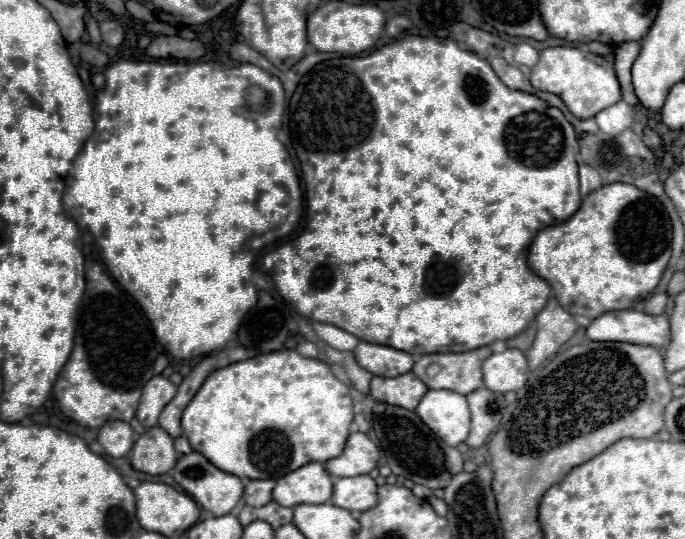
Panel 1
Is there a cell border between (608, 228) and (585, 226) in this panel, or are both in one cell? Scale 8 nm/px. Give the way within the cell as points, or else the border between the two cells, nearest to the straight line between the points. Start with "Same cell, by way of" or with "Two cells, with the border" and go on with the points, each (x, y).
Same cell, by way of (596, 221)

